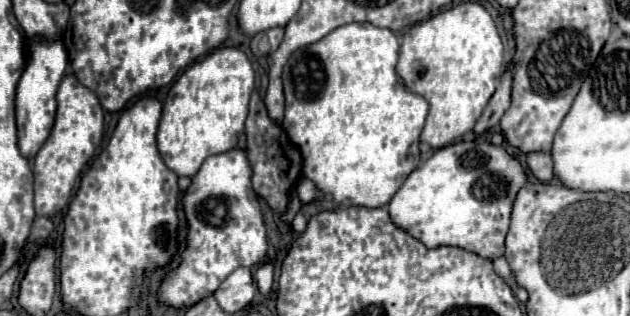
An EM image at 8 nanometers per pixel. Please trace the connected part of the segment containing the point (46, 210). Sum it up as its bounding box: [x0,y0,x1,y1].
[27,75,103,247]

